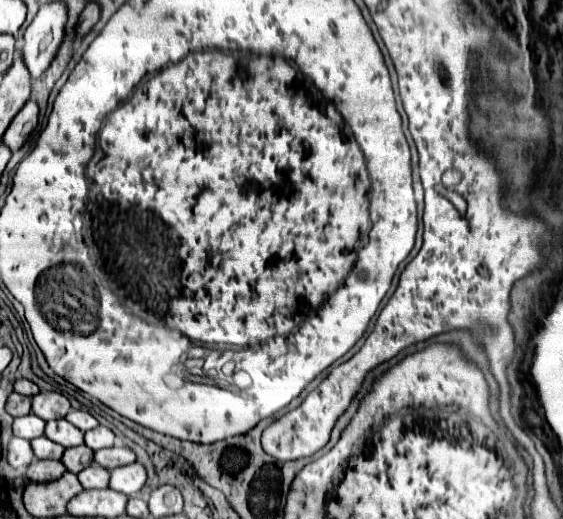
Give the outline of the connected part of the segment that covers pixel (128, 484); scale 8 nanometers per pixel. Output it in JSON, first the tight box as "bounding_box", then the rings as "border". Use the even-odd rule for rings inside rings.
{"bounding_box":[110,462,146,496],"border":[[[140,462],[120,466],[110,472],[110,488],[126,496],[134,496],[146,484],[146,468]]]}

